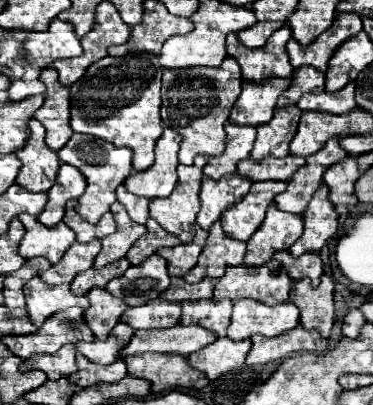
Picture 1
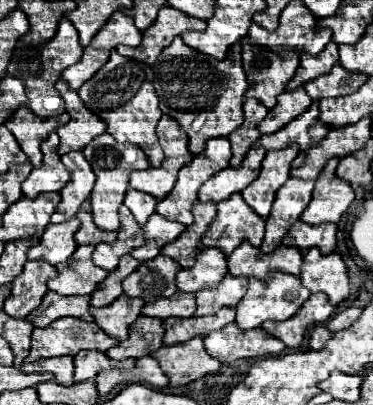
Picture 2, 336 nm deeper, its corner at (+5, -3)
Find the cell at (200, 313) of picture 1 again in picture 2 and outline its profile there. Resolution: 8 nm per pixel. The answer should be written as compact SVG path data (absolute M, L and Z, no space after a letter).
M223 277L217 289L203 289L197 291L197 313L199 317L203 315L213 315L223 307L235 307L239 299L245 295L245 285L247 279L243 277Z

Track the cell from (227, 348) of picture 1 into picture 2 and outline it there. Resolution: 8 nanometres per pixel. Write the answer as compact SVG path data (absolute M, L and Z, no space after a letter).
M233 323L221 331L209 333L205 337L205 349L221 363L231 363L235 359L277 355L285 349L285 345L281 345L281 341L277 341L275 337L269 337L263 329L241 333L241 329L237 329L237 325Z

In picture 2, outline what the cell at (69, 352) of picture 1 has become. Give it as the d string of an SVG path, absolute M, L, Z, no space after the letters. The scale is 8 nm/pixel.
M53 357L53 359L41 359L35 363L25 363L21 367L23 373L53 373L55 381L59 385L73 385L73 357Z

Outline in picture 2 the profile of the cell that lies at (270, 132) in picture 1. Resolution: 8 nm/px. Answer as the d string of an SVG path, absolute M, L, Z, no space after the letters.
M305 89L281 93L277 97L277 105L273 109L269 109L267 117L261 121L261 125L257 125L257 131L261 135L275 133L275 131L283 129L295 117L305 113L309 109L309 105L311 105L311 101L309 101L309 95L305 93Z

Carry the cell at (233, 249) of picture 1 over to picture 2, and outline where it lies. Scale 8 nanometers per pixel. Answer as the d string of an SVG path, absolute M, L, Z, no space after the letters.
M241 193L217 203L217 217L209 225L209 233L201 239L201 247L217 247L229 255L237 245L249 241L259 247L263 241L265 221L255 217L255 213L241 201Z

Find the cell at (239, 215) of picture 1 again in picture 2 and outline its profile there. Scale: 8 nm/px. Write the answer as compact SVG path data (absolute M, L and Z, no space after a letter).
M289 145L279 151L269 151L261 163L259 177L249 187L243 189L241 195L245 203L261 219L267 219L275 199L275 191L289 179L289 165L293 157L297 157L297 153L299 153L297 145Z

